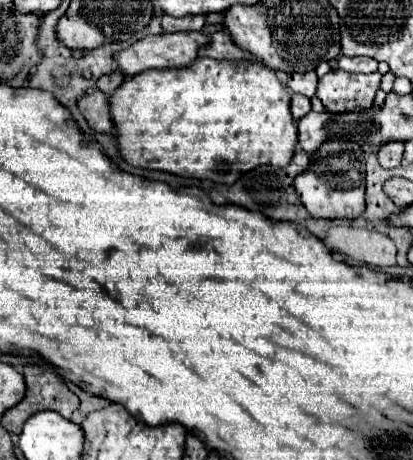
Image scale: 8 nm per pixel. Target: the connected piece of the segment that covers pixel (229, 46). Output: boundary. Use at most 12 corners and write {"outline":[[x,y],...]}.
{"outline":[[227,31],[209,35],[199,57],[255,59],[233,45]]}

